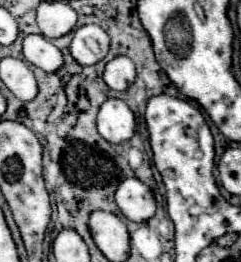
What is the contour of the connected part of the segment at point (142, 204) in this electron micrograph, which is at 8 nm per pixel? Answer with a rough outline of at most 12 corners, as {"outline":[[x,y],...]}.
{"outline":[[136,177],[118,185],[114,201],[124,217],[148,221],[152,191]]}

